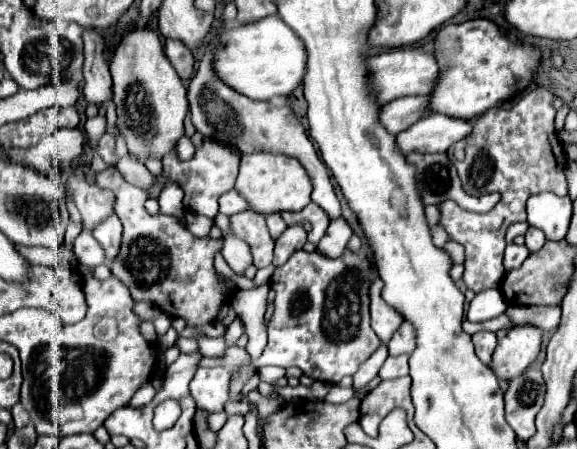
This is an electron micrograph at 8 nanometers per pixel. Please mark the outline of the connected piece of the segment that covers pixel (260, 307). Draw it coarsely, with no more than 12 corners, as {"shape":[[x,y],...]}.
{"shape":[[269,284],[237,290],[231,298],[248,335],[248,354],[267,345]]}

